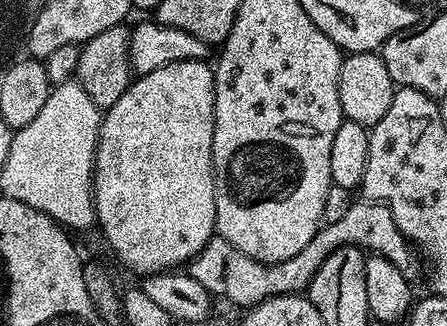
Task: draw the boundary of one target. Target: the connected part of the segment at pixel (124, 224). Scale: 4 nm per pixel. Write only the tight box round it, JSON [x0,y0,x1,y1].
[92,61,216,276]

